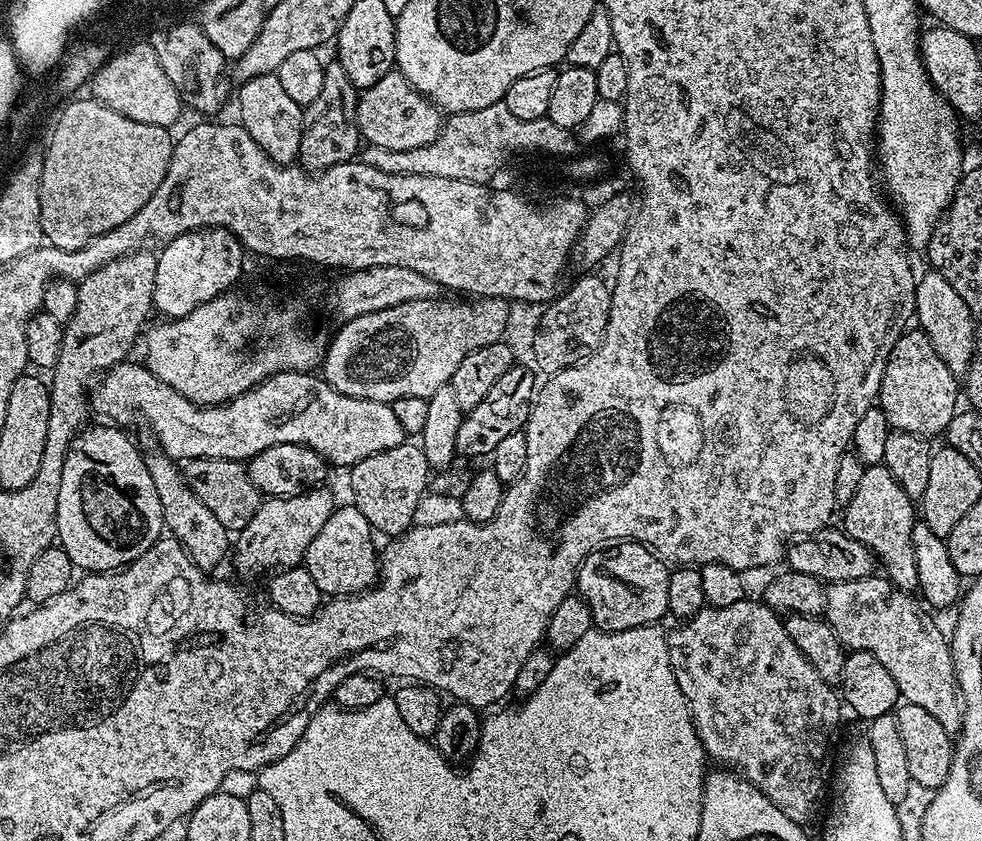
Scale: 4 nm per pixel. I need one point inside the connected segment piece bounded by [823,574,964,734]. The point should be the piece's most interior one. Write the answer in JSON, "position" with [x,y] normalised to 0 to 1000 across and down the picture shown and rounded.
{"position":[890,731]}

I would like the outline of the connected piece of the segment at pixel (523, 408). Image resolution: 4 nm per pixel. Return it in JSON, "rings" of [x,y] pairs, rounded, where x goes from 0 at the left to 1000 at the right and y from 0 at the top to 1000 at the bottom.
{"rings":[[[530,430],[522,432],[515,445],[499,459],[499,468],[487,478],[487,483],[476,486],[467,508],[465,518],[465,539],[473,542],[500,543],[503,530],[513,524],[518,516],[531,512],[538,503],[538,491],[542,488],[544,460],[542,461],[542,447],[530,434]]]}

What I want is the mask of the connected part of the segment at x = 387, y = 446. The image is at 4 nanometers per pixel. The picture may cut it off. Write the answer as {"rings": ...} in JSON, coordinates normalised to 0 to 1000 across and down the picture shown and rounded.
{"rings":[[[128,427],[122,433],[117,433],[97,453],[92,466],[93,489],[97,493],[99,490],[100,493],[107,495],[110,498],[107,501],[118,507],[130,507],[126,504],[144,499],[159,517],[159,523],[163,527],[160,528],[162,536],[180,549],[206,545],[252,549],[257,543],[267,540],[267,535],[275,535],[275,530],[311,528],[335,553],[357,554],[369,549],[369,545],[377,545],[377,540],[401,535],[401,530],[412,527],[413,523],[413,516],[401,493],[398,479],[356,473],[340,464],[340,459],[336,459],[333,452],[318,442],[284,442],[230,480],[205,483],[181,468],[177,459],[169,459],[169,454],[165,454],[165,449],[161,449],[161,445],[154,442],[146,432],[134,432],[133,427]]]}

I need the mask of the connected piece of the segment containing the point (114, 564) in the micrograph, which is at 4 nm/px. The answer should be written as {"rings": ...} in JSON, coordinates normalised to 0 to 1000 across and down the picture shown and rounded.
{"rings":[[[106,507],[110,509],[87,508],[74,521],[71,535],[67,540],[67,549],[63,554],[63,583],[59,583],[59,616],[57,617],[57,635],[60,650],[64,652],[65,658],[73,665],[74,672],[82,681],[93,683],[95,680],[116,680],[136,669],[157,644],[163,641],[168,631],[167,617],[165,616],[165,597],[161,597],[161,583],[157,583],[157,573],[153,568],[153,559],[149,559],[147,548],[148,539],[138,534],[138,528],[129,518],[129,512],[123,511],[118,507]]]}

